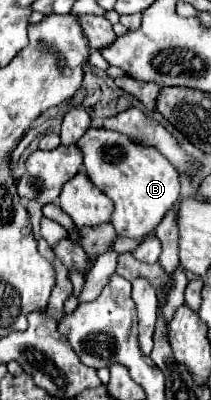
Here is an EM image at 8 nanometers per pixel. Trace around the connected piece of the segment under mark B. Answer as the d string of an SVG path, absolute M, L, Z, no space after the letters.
M93 127L77 141L77 147L85 155L85 173L115 205L111 223L117 235L131 239L147 235L161 223L173 203L179 201L181 173L177 173L177 169L173 169L157 149L131 141L121 133Z

